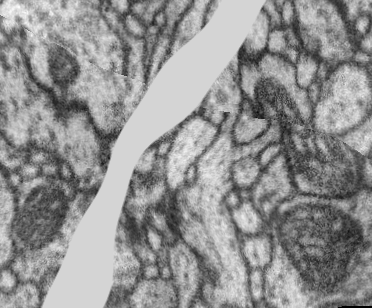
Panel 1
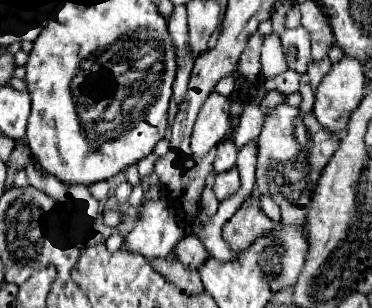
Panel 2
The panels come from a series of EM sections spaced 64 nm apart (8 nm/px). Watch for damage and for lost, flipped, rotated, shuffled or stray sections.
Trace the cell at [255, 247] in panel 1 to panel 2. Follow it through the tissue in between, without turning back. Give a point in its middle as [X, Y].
[250, 223]

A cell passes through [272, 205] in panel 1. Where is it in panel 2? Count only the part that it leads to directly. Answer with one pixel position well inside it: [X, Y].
[226, 184]

